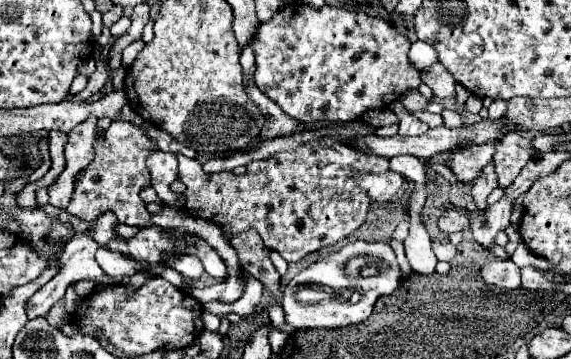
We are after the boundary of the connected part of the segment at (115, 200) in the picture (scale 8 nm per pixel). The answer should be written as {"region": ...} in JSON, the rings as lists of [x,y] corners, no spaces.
{"region":[[[113,121],[105,131],[105,141],[95,141],[95,159],[83,171],[81,181],[75,185],[67,211],[85,221],[99,217],[103,211],[113,211],[119,223],[151,227],[151,213],[143,205],[139,193],[151,183],[151,175],[145,165],[147,151],[155,149],[155,143],[139,131],[137,125],[125,121]]]}

